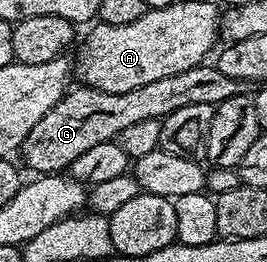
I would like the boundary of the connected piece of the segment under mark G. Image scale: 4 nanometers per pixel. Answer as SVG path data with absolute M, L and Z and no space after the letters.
M205 62L194 66L190 70L182 70L182 74L170 74L170 78L158 78L158 82L150 82L147 86L138 86L138 90L126 90L126 94L106 94L97 88L76 86L71 89L58 103L40 119L38 126L26 134L26 138L20 144L19 155L24 155L25 169L33 168L36 174L60 174L68 170L76 158L88 150L98 146L99 143L115 141L134 122L146 122L147 120L163 121L164 117L174 114L174 110L182 110L182 106L191 104L217 105L226 98L234 98L245 91L245 81L235 80L232 76L222 74L222 70L211 62Z

